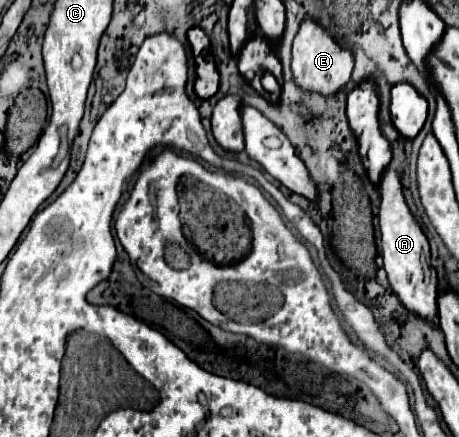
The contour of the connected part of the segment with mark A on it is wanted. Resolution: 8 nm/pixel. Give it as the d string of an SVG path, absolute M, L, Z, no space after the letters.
M387 167L381 175L381 181L377 185L379 191L379 227L381 227L381 247L383 247L383 259L385 259L385 271L389 277L389 283L401 303L411 311L423 317L425 321L433 321L437 317L437 291L431 289L425 283L425 273L423 273L423 259L429 257L429 243L411 215L405 195L403 195L403 185L401 177L393 167Z

